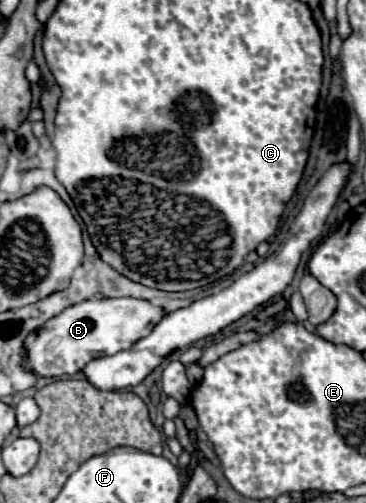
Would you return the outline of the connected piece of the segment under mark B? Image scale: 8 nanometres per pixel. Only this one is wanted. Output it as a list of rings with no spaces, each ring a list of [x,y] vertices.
[[[138,298],[84,300],[50,318],[50,322],[42,326],[42,330],[34,330],[34,334],[26,338],[26,358],[22,366],[26,366],[26,370],[34,370],[34,374],[38,374],[40,378],[74,376],[76,372],[82,372],[82,368],[90,360],[130,348],[134,342],[150,334],[150,330],[162,320],[162,316],[162,308]]]

